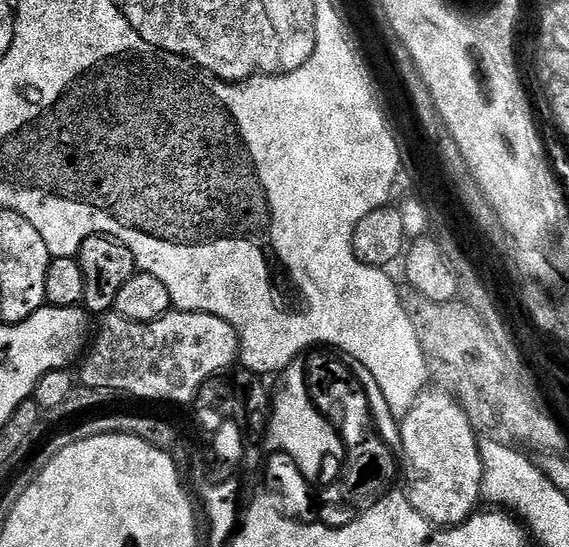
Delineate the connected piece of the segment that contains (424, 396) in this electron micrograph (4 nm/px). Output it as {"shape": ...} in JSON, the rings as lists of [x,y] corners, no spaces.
{"shape":[[[425,390],[399,421],[402,472],[408,475],[408,501],[431,524],[459,526],[477,511],[482,500],[484,467],[480,440],[466,410],[447,390]]]}

